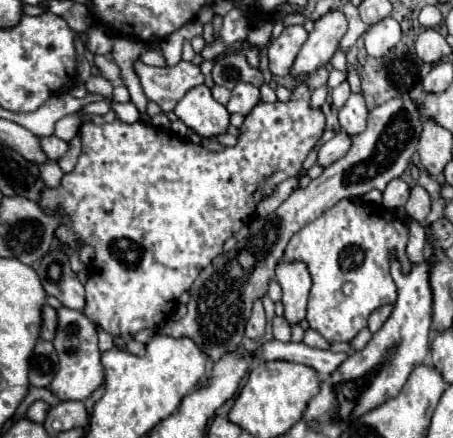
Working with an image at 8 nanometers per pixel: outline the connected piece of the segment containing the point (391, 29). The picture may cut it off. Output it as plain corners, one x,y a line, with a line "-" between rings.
386,17
384,21
378,21
364,33
366,51
370,57
382,57
390,49
394,49
400,41
400,25
396,19

